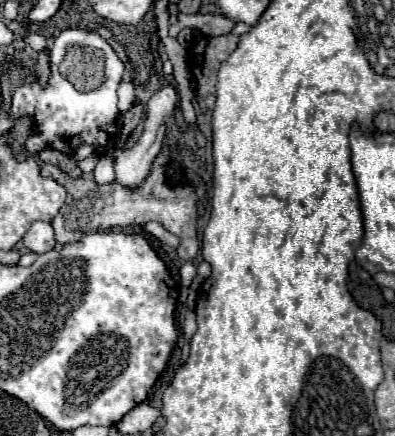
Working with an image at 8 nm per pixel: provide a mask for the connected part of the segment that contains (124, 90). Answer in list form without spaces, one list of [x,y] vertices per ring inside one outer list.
[[[122,81],[120,87],[118,87],[118,109],[120,109],[120,115],[132,107],[136,101],[136,87],[132,81]]]

